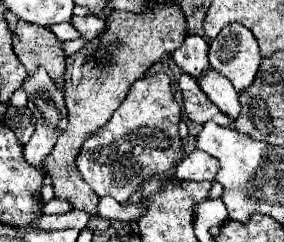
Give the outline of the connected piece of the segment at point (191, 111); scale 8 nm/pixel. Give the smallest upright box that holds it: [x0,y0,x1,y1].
[178,74,232,126]

